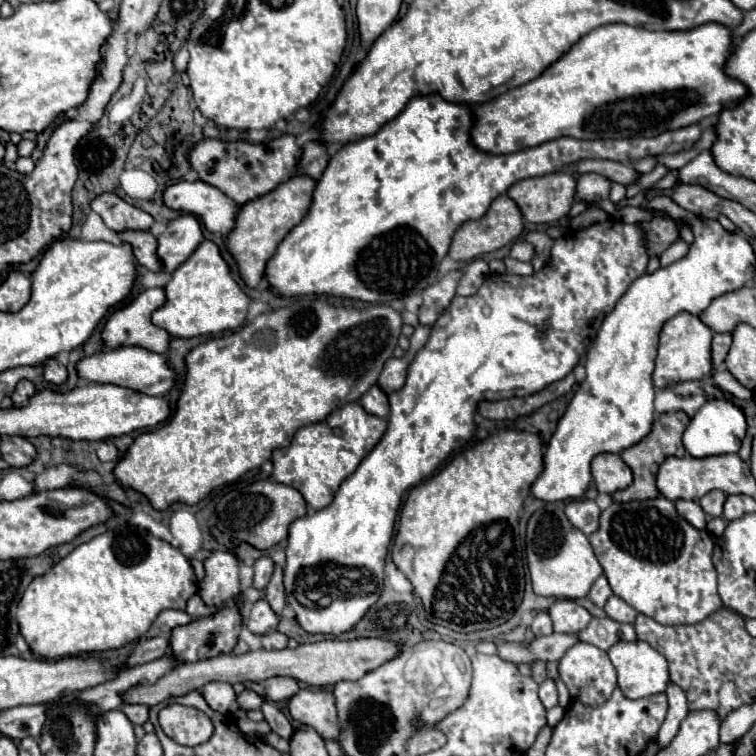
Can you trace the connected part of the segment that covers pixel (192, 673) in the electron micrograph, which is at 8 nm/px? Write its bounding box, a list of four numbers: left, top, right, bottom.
[123,637,401,705]

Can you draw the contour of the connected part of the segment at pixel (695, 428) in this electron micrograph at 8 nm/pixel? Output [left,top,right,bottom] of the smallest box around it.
[683,399,745,457]

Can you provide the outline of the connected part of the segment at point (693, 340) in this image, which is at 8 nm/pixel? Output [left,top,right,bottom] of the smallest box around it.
[653,313,713,389]

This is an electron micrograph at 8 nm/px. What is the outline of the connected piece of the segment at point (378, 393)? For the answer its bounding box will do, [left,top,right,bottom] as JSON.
[361,385,389,419]

